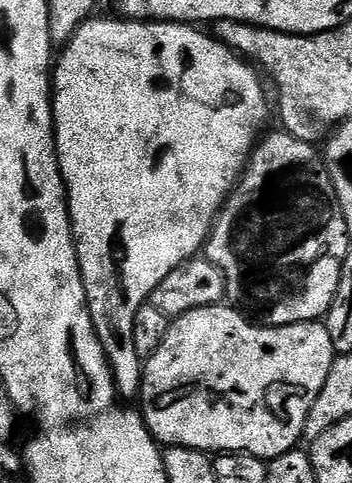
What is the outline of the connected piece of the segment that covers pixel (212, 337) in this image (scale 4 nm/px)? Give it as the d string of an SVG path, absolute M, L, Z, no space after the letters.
M214 304L208 308L198 308L189 310L189 314L176 316L167 325L167 334L161 346L152 356L146 357L143 369L143 386L141 389L141 415L147 423L156 441L163 446L174 446L177 448L196 448L198 452L208 454L246 454L255 456L264 462L276 460L278 456L283 456L286 452L292 451L296 447L295 443L303 440L303 427L309 418L309 410L321 394L325 386L325 378L329 378L329 370L333 366L336 358L333 338L329 338L329 330L326 323L310 320L304 324L283 323L280 328L264 326L262 323L255 322L250 324L241 313L235 308L227 308L223 304Z

